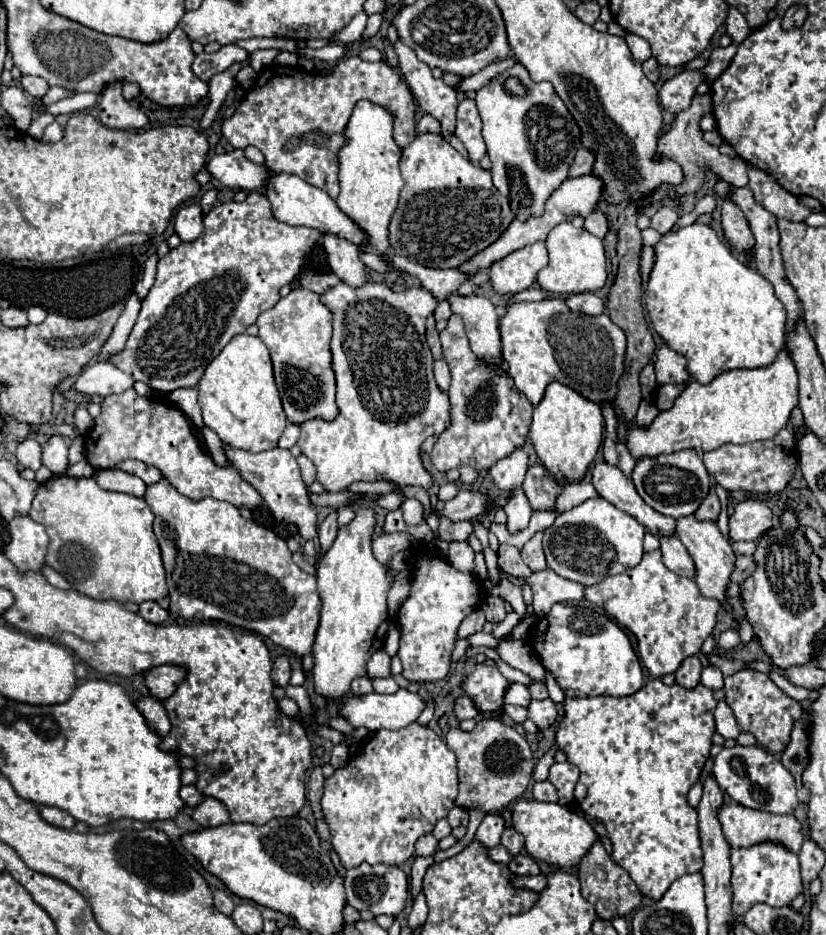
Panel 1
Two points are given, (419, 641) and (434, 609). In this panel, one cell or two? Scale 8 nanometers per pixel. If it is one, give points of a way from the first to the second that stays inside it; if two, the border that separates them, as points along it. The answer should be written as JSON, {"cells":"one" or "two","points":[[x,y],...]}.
{"cells":"one","points":[[426,628]]}

